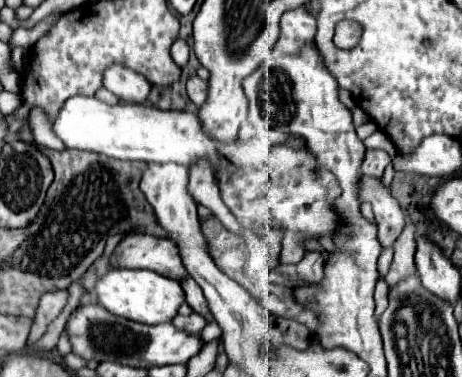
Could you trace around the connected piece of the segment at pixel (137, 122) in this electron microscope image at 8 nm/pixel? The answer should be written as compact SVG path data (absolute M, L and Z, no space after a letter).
M94 96L70 98L52 128L66 148L98 152L118 160L176 162L186 168L200 160L210 162L224 204L246 230L260 236L264 236L266 230L282 230L282 264L298 264L308 252L306 244L310 240L336 240L336 214L332 214L332 206L328 206L328 198L340 194L340 190L336 190L336 176L316 166L312 152L306 148L294 150L280 144L258 154L258 144L254 140L234 138L232 142L216 142L216 138L204 134L202 122L194 112L160 110L126 102L108 106Z

